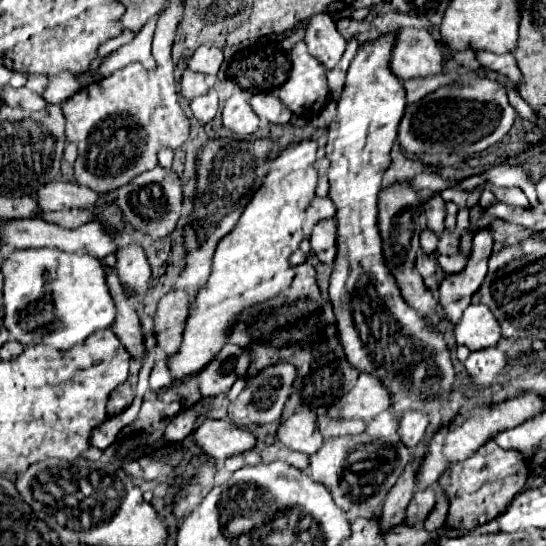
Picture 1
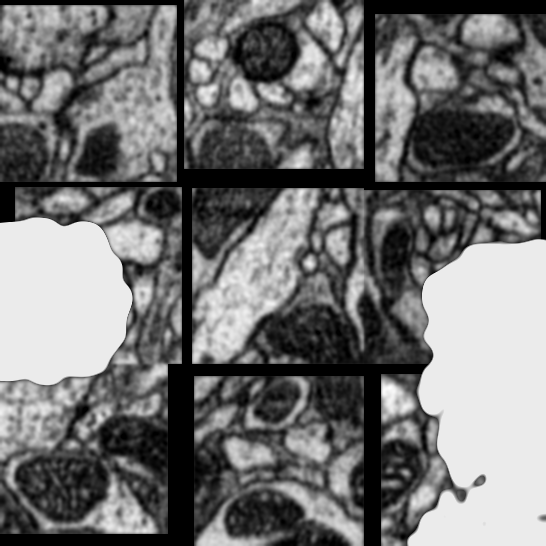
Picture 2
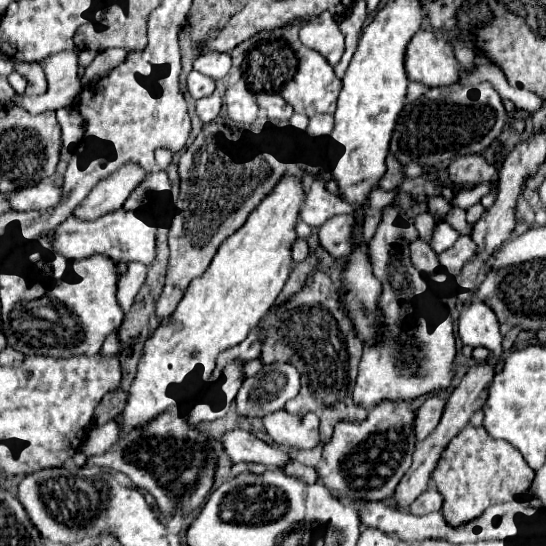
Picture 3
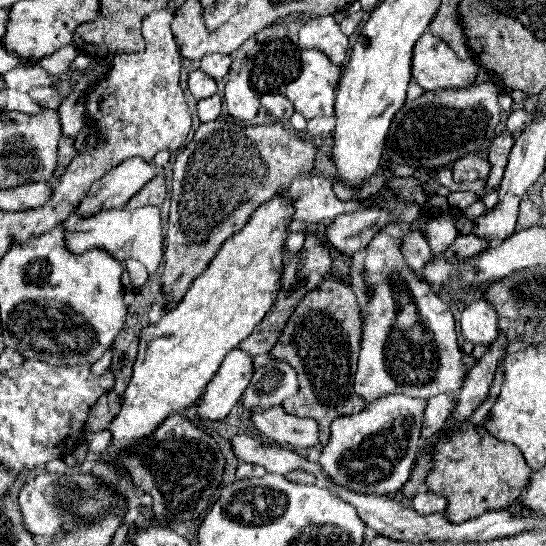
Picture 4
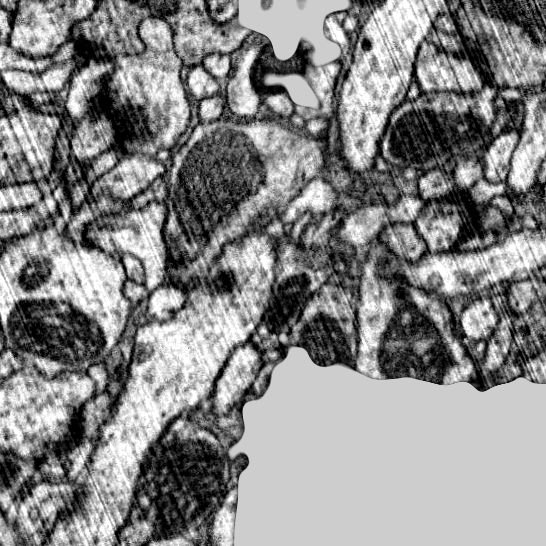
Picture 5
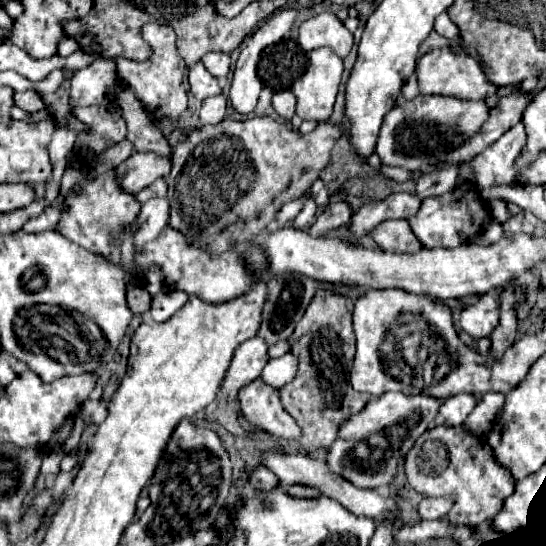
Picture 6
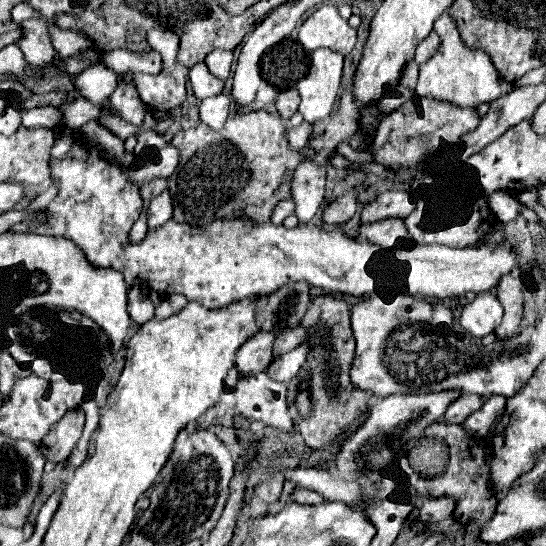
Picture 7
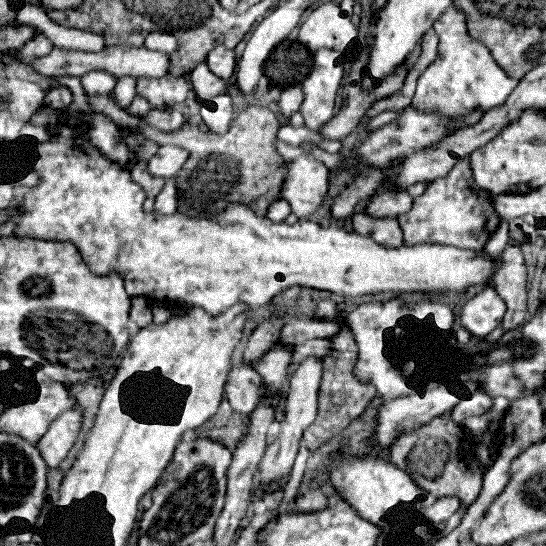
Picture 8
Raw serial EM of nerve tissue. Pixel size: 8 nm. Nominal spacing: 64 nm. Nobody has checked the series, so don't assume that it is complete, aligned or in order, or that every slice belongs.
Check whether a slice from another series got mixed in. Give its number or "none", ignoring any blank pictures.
none

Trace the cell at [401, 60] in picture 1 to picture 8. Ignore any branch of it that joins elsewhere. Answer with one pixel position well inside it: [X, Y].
[464, 78]

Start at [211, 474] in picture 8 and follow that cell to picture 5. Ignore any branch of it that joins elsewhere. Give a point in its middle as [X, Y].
[188, 474]

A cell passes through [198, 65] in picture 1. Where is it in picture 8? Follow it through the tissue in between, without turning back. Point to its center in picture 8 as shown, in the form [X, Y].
[222, 61]

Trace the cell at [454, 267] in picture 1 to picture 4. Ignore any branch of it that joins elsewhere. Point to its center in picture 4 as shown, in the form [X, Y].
[466, 246]

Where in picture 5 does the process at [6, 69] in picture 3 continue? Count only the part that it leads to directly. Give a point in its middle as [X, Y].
[2, 56]

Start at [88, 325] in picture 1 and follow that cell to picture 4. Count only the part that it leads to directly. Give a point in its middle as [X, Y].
[34, 274]

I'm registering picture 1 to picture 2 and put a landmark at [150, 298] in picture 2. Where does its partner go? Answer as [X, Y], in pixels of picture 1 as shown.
[135, 294]

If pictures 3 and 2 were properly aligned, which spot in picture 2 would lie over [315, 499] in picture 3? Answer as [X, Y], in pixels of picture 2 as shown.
[327, 510]

